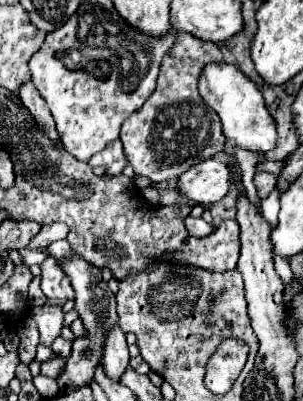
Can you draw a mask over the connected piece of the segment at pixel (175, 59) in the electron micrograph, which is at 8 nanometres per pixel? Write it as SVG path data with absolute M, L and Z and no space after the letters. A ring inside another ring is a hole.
M176 32L174 44L164 54L156 90L144 102L144 108L134 112L120 130L124 154L134 174L146 176L152 182L178 178L182 172L202 160L208 160L224 150L224 134L220 118L208 108L198 94L198 78L206 64L220 62L218 44L198 40L188 32Z

